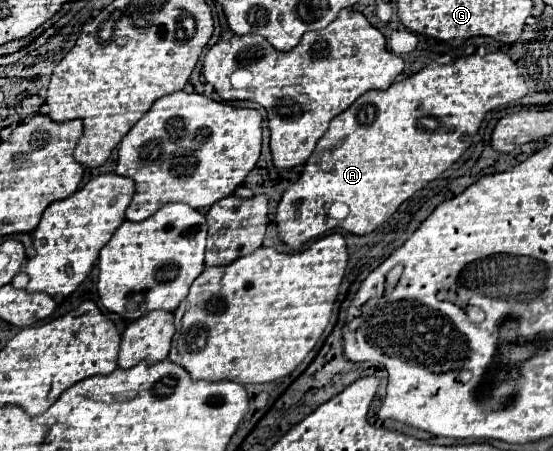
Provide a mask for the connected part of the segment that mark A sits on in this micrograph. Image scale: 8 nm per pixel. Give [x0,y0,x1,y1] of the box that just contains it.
[275,51,527,249]

